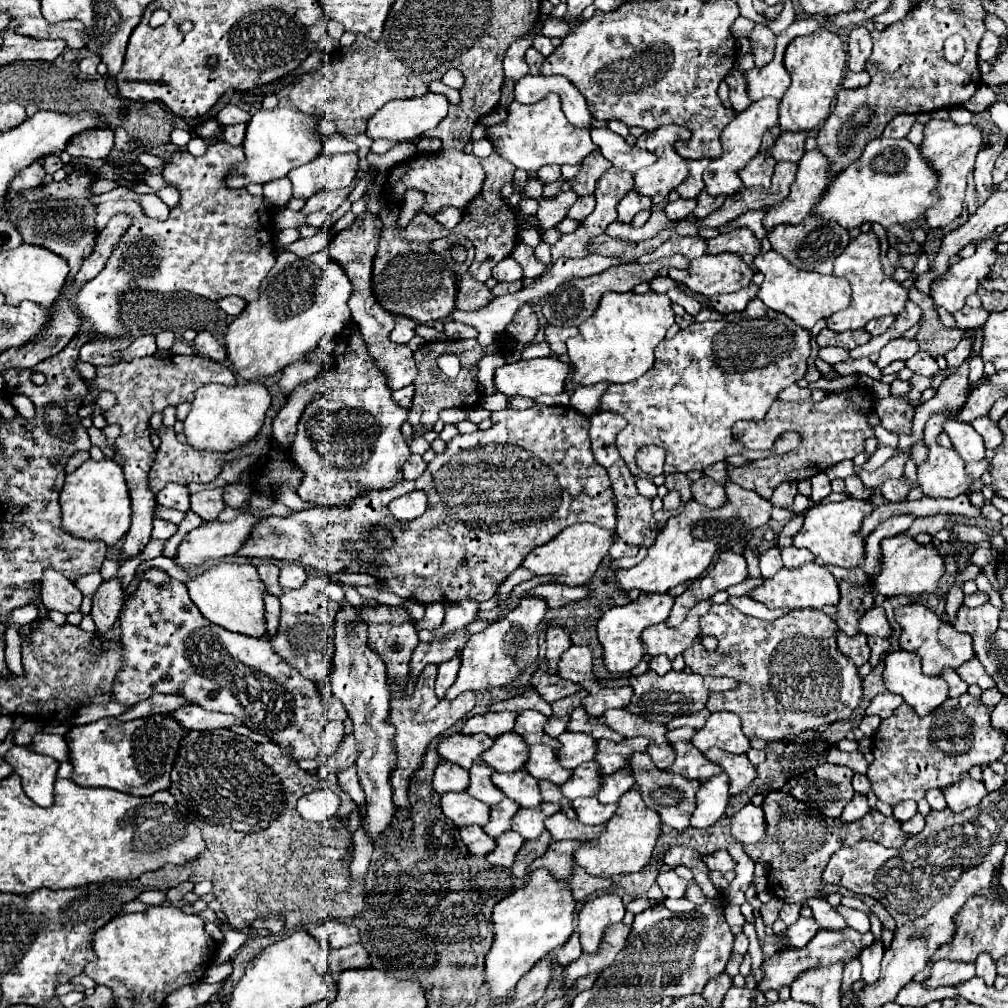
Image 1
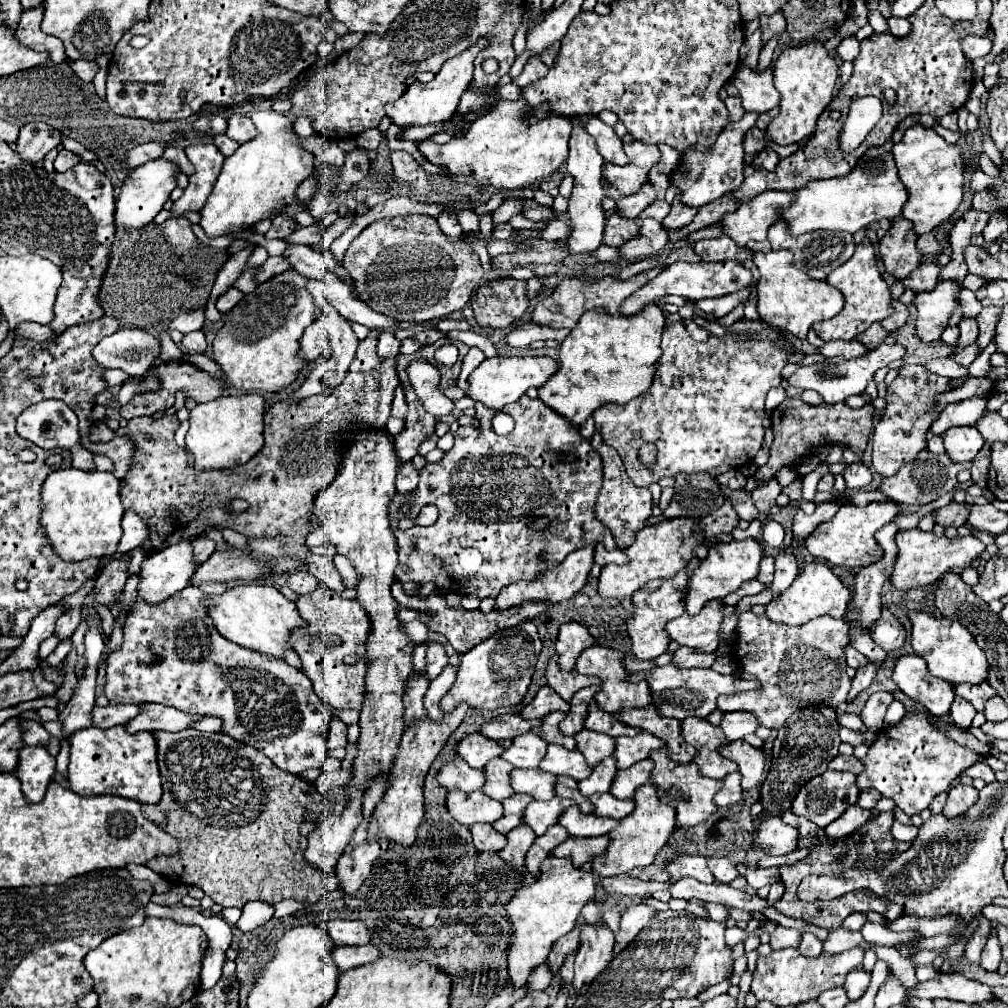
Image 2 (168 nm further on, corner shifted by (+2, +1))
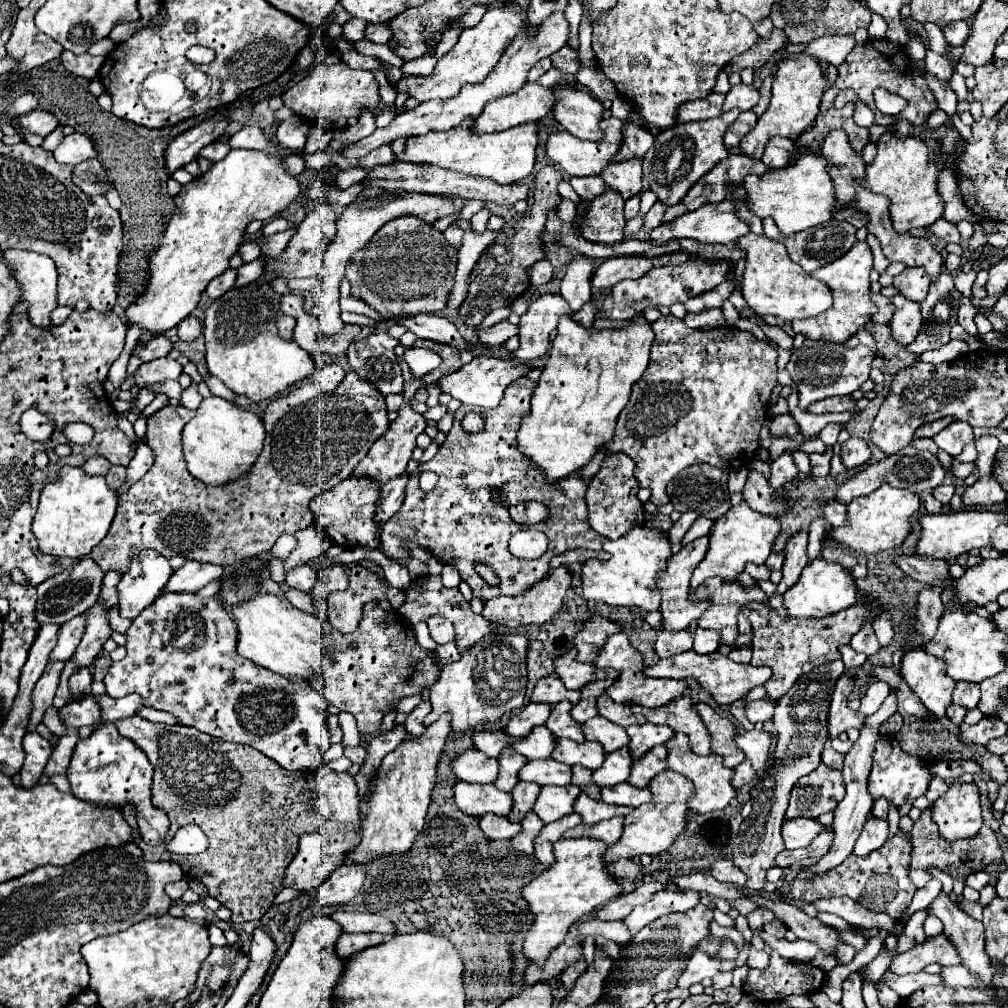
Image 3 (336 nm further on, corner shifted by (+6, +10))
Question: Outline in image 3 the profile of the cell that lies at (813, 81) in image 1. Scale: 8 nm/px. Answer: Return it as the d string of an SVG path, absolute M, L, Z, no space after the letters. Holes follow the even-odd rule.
M793 54L787 56L775 74L773 82L773 94L771 94L771 104L769 108L759 116L755 128L741 138L741 152L747 154L749 158L761 160L761 154L765 150L765 142L773 136L787 136L787 138L799 138L805 130L809 130L819 114L819 102L825 90L825 76L821 70L821 64L807 56L807 54Z

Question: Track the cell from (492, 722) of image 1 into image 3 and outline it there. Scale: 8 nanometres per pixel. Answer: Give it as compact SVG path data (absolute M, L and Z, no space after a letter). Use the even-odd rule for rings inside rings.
M527 704L525 708L521 708L519 712L515 712L515 716L511 718L509 726L505 728L507 734L515 736L515 738L523 738L527 736L535 726L541 726L547 722L551 714L551 706L545 704Z

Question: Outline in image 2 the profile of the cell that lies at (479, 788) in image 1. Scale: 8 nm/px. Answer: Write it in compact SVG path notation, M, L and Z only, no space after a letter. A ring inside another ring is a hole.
M501 757L491 759L485 765L485 787L481 789L485 795L489 795L491 799L503 801L507 797L513 795L513 789L509 785L509 773L511 773L511 765L507 761L503 761Z

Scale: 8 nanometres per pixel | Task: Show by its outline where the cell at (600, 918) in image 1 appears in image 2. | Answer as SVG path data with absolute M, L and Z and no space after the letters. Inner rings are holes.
M583 923L581 943L575 955L575 979L573 987L579 991L585 983L591 983L613 959L613 931L605 923Z

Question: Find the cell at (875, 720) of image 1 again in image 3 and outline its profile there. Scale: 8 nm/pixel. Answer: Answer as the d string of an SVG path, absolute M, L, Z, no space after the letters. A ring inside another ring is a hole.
M883 680L873 682L873 684L867 688L865 696L861 698L859 712L861 712L861 714L865 714L865 716L869 716L869 714L877 712L877 710L879 710L879 706L881 706L881 702L887 698L887 694L889 694L889 684L887 684L887 682L883 682Z

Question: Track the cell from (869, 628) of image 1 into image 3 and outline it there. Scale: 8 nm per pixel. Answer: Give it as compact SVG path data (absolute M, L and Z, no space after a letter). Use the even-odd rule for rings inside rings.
M887 612L881 614L881 616L873 622L873 630L875 630L875 636L877 636L877 640L879 640L881 646L887 646L887 644L891 642L891 638L893 638L895 632L893 632L893 626L891 626L891 620L889 620Z

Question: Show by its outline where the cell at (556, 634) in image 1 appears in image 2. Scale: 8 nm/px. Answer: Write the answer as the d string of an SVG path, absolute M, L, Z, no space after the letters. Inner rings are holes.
M563 623L557 635L557 643L555 643L555 651L559 655L559 663L561 663L561 671L573 671L575 659L577 655L591 647L595 643L595 639L591 637L591 633L579 625L579 623Z

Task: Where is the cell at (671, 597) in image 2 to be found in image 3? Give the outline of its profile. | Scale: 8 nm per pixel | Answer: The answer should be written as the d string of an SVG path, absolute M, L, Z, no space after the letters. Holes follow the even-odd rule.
M703 536L703 538L693 540L691 544L687 544L685 548L681 548L677 554L673 554L669 558L669 562L667 562L669 566L667 566L665 574L663 574L663 578L657 582L657 586L659 586L661 594L663 594L663 602L661 602L663 630L667 630L667 632L679 632L679 630L687 628L693 620L697 620L709 608L709 598L695 600L695 602L689 600L689 580L691 580L691 574L699 566L699 562L705 556L707 548L709 548L709 538Z

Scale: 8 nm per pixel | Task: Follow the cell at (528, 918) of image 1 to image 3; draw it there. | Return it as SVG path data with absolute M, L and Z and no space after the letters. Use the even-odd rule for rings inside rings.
M595 838L559 840L555 844L555 864L521 890L523 898L529 902L535 914L533 928L529 930L527 940L523 944L523 954L529 958L529 962L543 964L549 958L551 950L565 940L567 930L575 922L591 914L597 906L603 906L605 902L621 896L623 886L605 872L605 850L607 844Z

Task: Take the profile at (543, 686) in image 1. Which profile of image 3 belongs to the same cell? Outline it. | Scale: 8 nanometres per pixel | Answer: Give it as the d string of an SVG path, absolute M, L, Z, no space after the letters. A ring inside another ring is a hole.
M571 648L565 656L557 658L557 662L555 662L555 672L557 672L557 676L559 676L559 678L565 682L565 686L571 688L571 690L579 690L579 688L583 688L585 684L601 678L601 672L599 672L593 664L581 664L581 662L575 660L575 656L577 656L577 650Z

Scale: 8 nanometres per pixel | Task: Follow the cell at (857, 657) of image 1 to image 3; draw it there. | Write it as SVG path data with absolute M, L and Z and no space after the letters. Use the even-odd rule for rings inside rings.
M839 646L839 652L841 652L841 660L847 668L859 668L867 660L865 654L855 652L851 646Z

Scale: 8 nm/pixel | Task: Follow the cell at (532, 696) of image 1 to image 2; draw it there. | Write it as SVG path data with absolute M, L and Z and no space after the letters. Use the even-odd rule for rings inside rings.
M541 687L535 695L535 699L525 705L519 715L525 719L541 719L551 711L569 711L569 703L563 701L551 687Z

